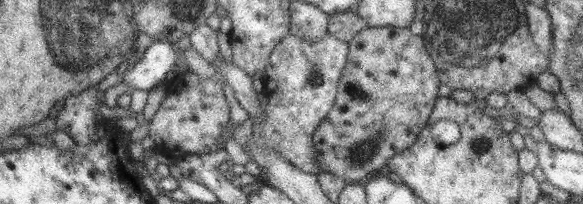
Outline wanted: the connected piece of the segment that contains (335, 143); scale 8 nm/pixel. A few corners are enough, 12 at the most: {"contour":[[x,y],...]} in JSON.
{"contour":[[423,38],[348,41],[311,138],[347,184],[386,171],[427,125],[439,84]]}

